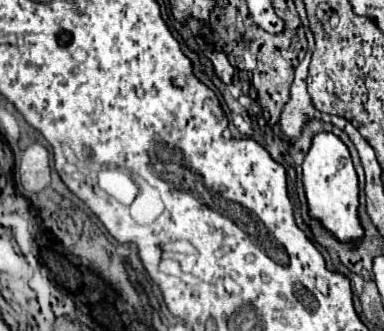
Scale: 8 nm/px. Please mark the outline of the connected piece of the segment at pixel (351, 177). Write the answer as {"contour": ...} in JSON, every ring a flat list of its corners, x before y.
{"contour":[[319,133,313,137,311,149,303,163,303,187,309,203,311,219,319,221,337,241,359,247,365,237,365,229,359,219,359,185,357,173,351,163,349,149,333,133]]}

